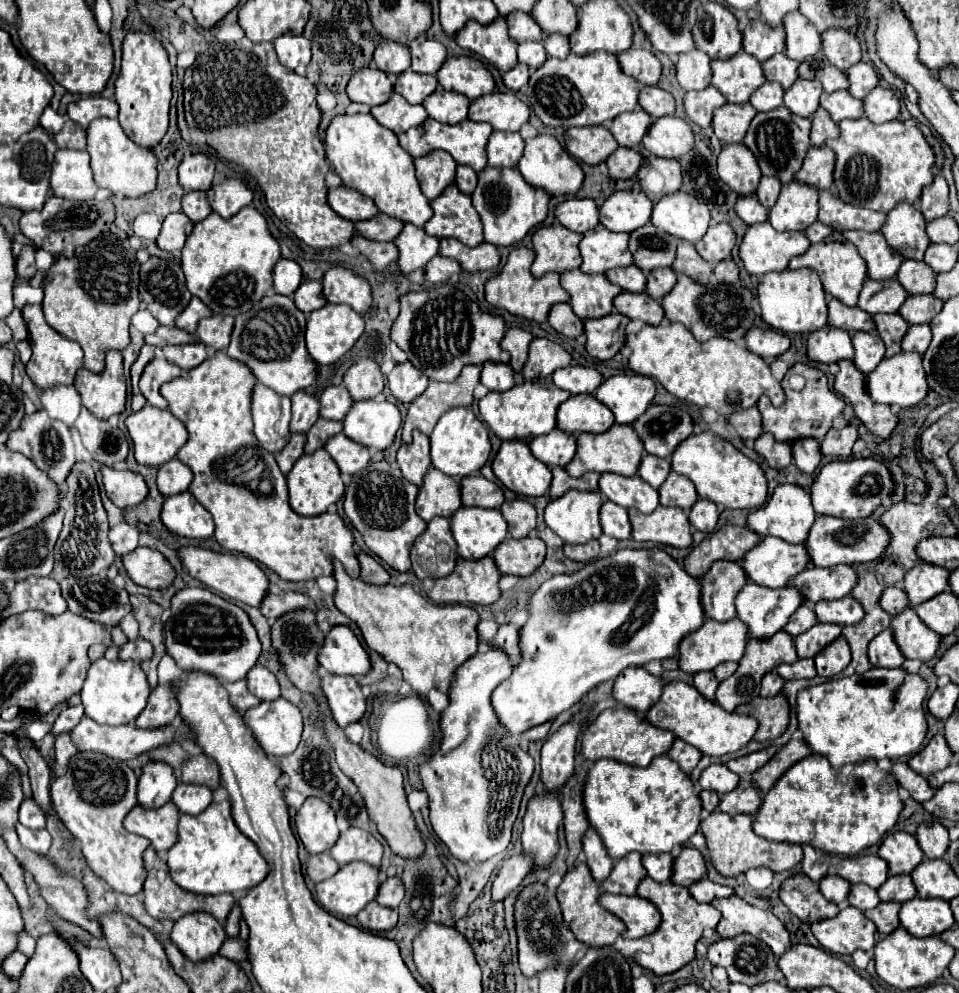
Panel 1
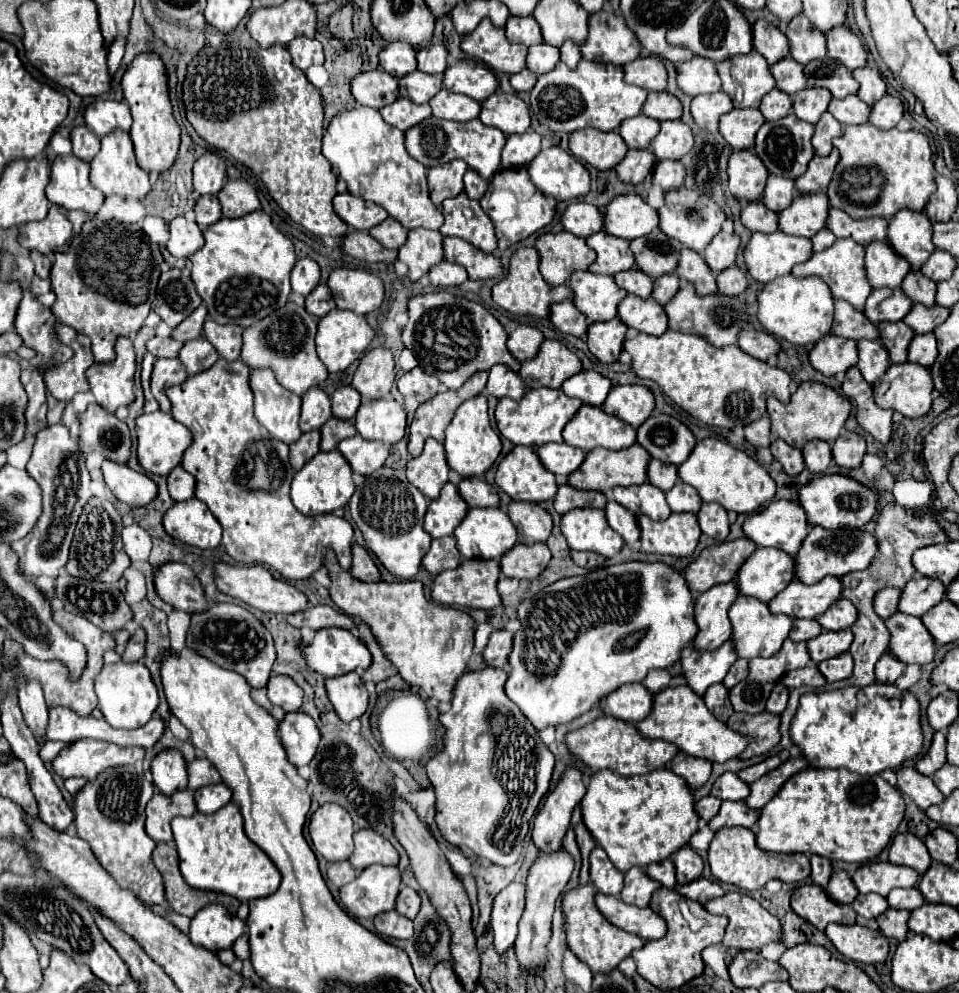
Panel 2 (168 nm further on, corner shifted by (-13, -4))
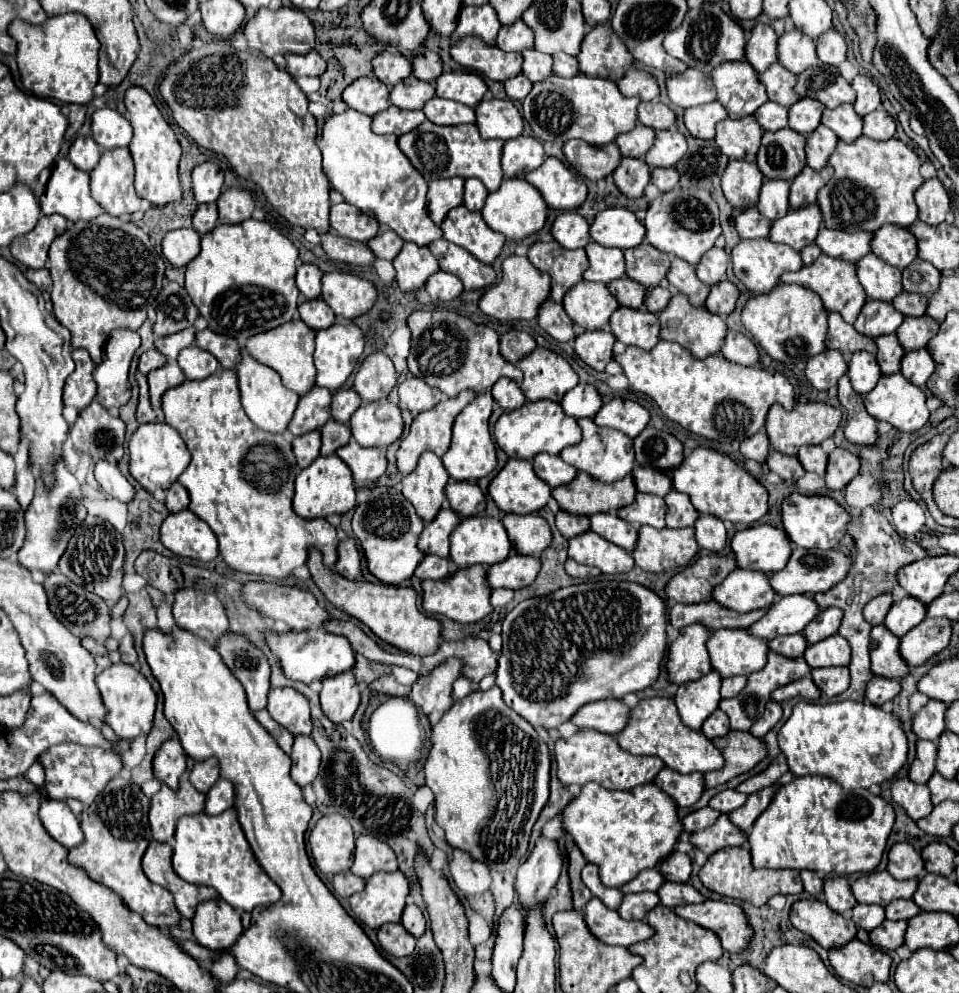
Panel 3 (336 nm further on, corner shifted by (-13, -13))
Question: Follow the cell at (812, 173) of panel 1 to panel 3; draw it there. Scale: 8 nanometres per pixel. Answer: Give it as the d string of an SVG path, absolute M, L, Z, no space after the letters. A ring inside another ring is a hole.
M827 165L821 171L813 171L805 167L791 183L791 195L789 195L789 205L793 209L799 209L801 205L809 205L817 201L817 191L831 179L833 167Z

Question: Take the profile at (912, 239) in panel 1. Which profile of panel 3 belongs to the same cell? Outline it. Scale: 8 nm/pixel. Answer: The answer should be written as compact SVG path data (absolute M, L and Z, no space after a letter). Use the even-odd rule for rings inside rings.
M883 225L875 231L873 253L897 269L905 269L917 257L917 237L907 227Z

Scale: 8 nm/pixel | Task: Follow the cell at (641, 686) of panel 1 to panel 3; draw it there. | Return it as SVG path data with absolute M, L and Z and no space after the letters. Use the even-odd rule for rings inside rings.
M605 699L585 705L571 721L579 727L617 735L629 723L629 713L631 709L621 699Z

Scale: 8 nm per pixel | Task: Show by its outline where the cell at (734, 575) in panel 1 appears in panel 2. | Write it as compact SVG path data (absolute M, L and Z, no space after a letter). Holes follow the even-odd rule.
M727 582L713 586L695 600L695 622L699 630L693 638L695 650L717 650L725 640L729 640L731 628L727 610L735 602L735 598L735 582Z

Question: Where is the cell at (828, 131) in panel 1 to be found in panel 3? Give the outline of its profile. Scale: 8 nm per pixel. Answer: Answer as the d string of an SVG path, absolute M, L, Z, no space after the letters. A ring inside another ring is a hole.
M819 125L807 137L807 165L811 169L823 169L829 161L829 155L833 153L837 141L839 141L837 135L829 127Z

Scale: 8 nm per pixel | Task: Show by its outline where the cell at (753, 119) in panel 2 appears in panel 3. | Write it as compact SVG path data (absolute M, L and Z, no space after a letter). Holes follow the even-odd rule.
M755 117L745 119L725 119L717 123L717 147L729 159L755 161L761 143L763 129Z

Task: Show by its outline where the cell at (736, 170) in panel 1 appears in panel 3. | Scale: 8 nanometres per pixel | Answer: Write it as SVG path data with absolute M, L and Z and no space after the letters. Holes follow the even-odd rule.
M731 161L721 177L721 187L725 199L739 209L755 207L759 189L763 185L761 171L749 161Z

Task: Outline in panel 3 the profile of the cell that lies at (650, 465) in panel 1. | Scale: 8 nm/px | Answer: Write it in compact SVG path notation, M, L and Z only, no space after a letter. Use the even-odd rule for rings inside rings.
M637 465L633 469L633 479L635 479L637 491L653 493L653 495L659 495L659 497L665 497L673 489L671 477L665 471L659 471L659 469L649 469L649 467Z

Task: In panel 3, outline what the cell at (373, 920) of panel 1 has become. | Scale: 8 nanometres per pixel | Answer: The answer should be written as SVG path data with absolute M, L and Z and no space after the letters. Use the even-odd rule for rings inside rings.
M401 923L381 925L377 931L377 939L379 939L379 945L393 957L411 955L415 949L415 937L409 931L405 931Z

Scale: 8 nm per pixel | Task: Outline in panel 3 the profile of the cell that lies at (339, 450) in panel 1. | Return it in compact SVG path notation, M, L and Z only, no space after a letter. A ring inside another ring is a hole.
M349 441L349 445L337 449L337 455L349 465L355 483L377 481L387 469L385 453L377 447L361 447L355 441Z

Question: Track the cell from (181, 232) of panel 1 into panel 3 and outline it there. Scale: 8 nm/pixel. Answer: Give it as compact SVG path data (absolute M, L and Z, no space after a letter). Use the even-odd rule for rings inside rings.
M177 229L169 231L163 237L163 255L175 267L187 265L197 257L197 253L199 253L199 235L195 229Z

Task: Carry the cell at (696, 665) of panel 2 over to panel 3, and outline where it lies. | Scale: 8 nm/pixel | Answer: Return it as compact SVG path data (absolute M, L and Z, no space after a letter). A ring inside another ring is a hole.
M717 671L707 673L697 681L683 683L677 689L675 705L681 713L681 719L691 729L701 729L703 721L717 709L721 695L721 677Z

